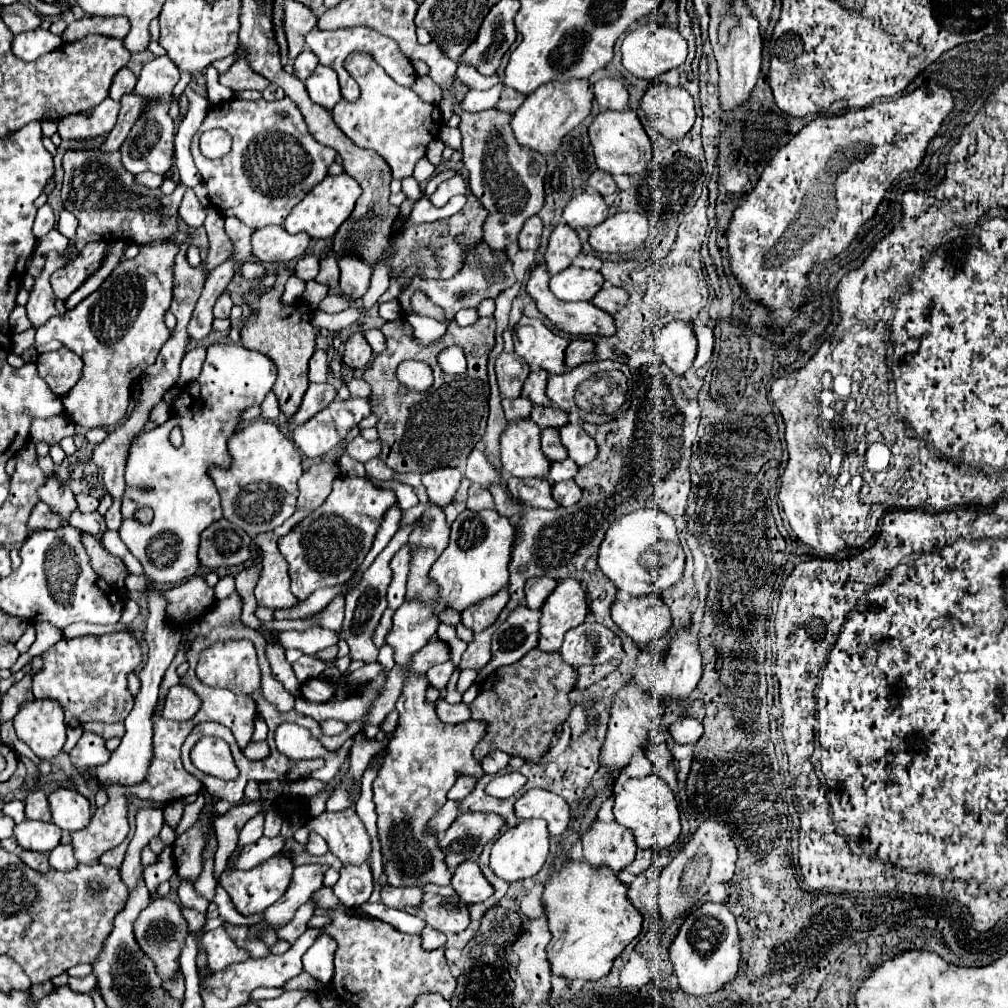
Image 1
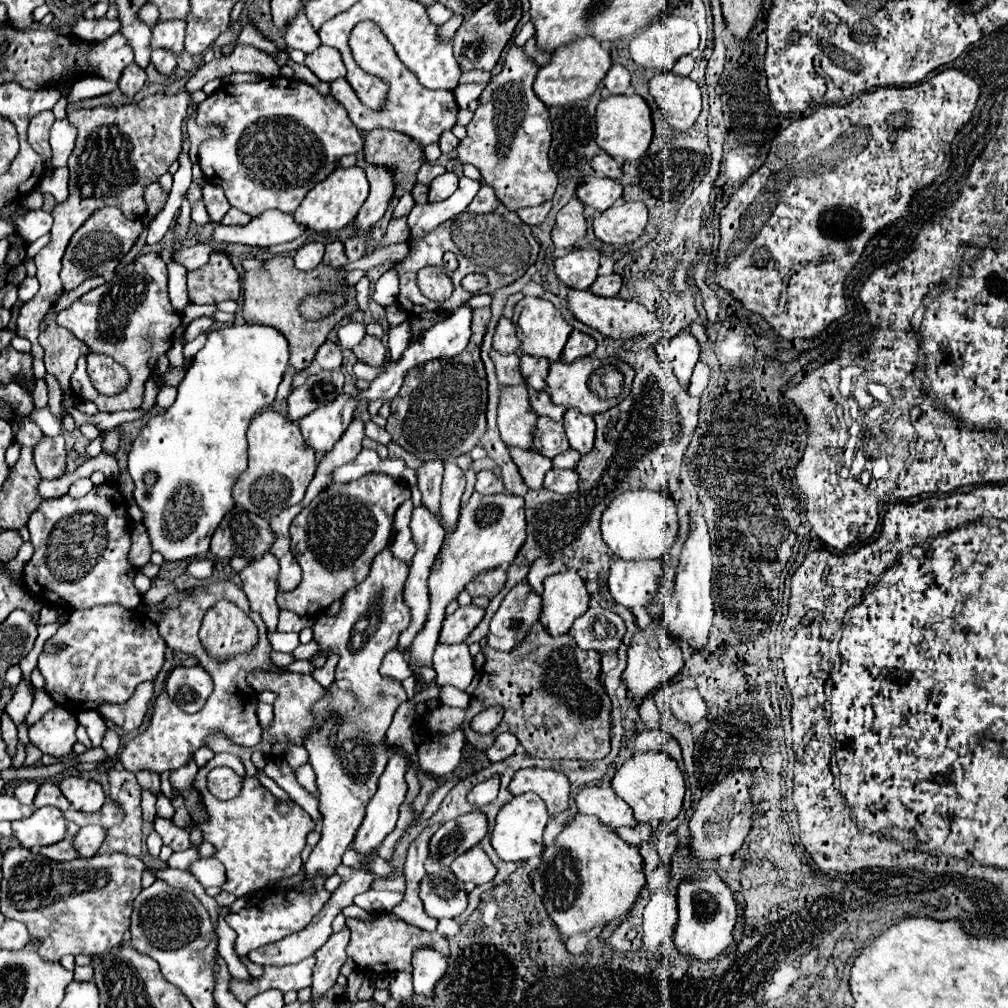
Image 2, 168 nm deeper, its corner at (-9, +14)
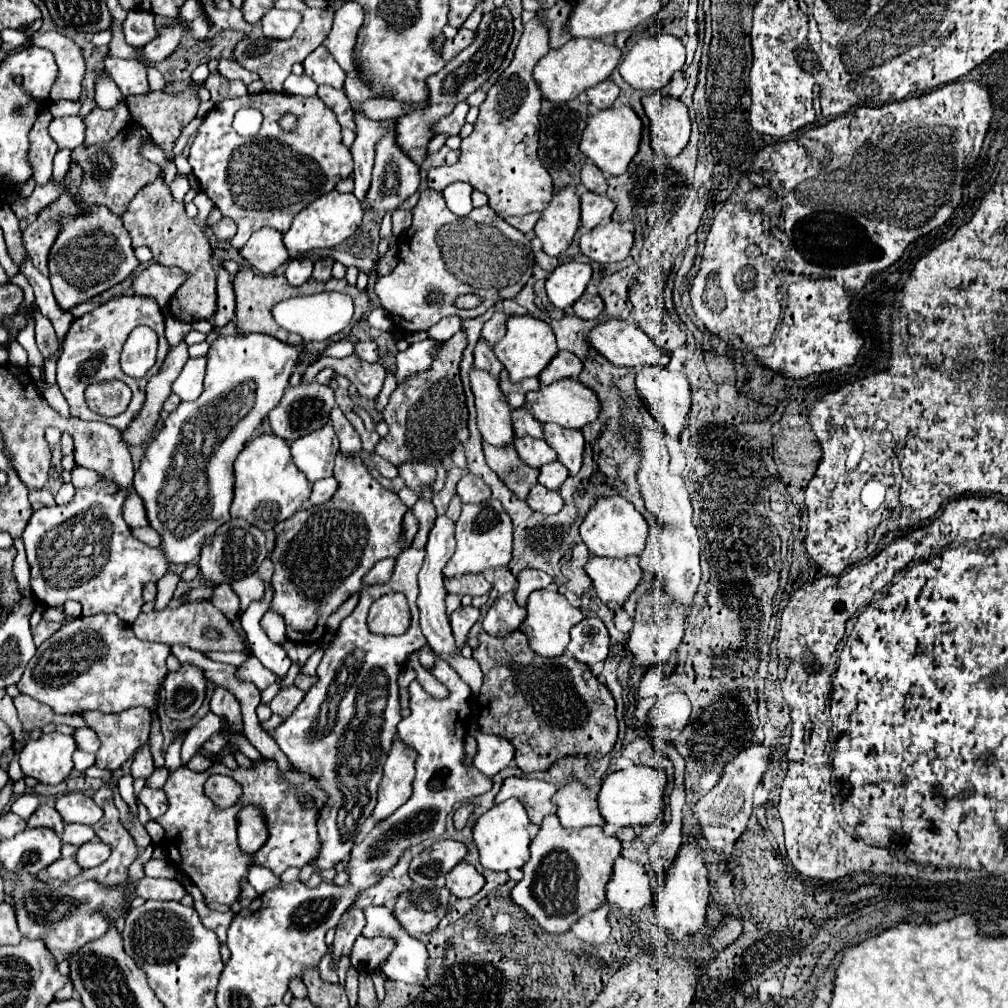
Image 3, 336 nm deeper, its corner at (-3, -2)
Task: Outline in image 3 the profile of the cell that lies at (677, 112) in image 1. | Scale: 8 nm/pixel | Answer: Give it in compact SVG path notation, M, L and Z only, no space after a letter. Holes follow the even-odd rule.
M653 92L645 96L641 102L651 122L651 148L659 156L677 156L689 142L691 120L687 114L687 106L681 100L663 96L661 92Z

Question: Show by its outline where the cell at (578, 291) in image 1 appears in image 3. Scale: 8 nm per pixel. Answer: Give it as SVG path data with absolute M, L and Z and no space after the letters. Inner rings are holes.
M563 262L547 278L545 290L557 308L569 308L587 288L591 266L581 262Z

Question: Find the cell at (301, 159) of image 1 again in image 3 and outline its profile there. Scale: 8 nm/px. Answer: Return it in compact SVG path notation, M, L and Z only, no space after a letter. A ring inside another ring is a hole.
M283 92L247 94L217 104L207 114L189 148L189 164L201 190L213 200L223 216L229 216L237 224L237 234L231 240L231 246L237 250L263 226L285 234L297 212L331 192L339 180L349 178L353 172L353 158L349 148L341 142L341 128L335 114L319 96L305 98ZM241 106L253 106L263 114L261 130L251 138L239 136L231 126ZM289 110L299 116L299 128L281 132L277 124L279 116Z

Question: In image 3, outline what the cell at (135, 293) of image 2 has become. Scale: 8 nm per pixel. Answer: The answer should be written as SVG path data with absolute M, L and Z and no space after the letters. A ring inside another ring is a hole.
M121 296L121 298L111 298L109 302L97 306L93 312L87 312L83 314L81 318L73 320L71 324L71 330L69 334L65 336L65 342L63 342L63 354L57 362L57 384L63 392L63 396L67 398L67 404L69 404L69 412L71 416L75 418L81 418L84 421L103 421L119 430L125 430L129 426L129 422L137 416L137 412L141 410L143 406L143 400L145 400L145 386L149 382L149 378L161 368L167 352L169 352L169 342L163 334L163 314L161 310L157 308L157 302L151 300L151 298L139 298L139 296ZM135 326L149 326L155 330L157 338L159 338L159 348L157 348L157 362L155 366L139 380L135 378L129 378L121 372L119 368L119 352L123 348L123 342L125 338L129 336L129 332L135 328ZM107 380L123 380L125 384L129 384L129 388L133 390L133 398L131 398L131 404L129 408L117 416L117 418L104 418L89 409L85 401L85 388L95 384L95 382L107 382Z

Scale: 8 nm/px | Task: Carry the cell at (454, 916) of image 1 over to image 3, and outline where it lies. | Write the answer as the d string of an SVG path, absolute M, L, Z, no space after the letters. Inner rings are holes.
M447 888L407 890L397 898L393 916L409 936L419 936L423 932L431 932L439 924L447 914L447 902Z

